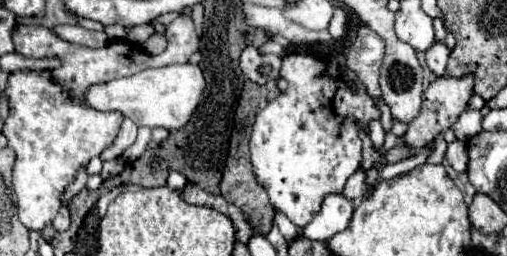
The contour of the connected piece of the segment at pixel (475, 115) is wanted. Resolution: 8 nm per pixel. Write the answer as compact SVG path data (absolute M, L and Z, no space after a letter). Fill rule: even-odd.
M465 110L465 112L459 116L459 120L455 122L453 130L455 130L457 140L467 142L471 136L475 136L475 134L479 134L479 132L483 130L483 128L481 128L481 114L479 114L477 110Z

